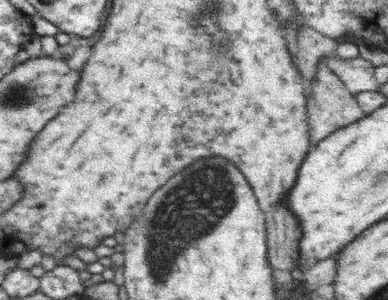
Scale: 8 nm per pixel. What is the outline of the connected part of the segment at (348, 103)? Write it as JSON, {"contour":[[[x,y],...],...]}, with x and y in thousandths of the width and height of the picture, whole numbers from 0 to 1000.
{"contour":[[[866,170],[817,197],[812,247],[791,280],[789,387],[796,417],[796,473],[804,490],[820,483],[825,470],[845,457],[856,440],[907,417],[907,410],[946,383],[946,377],[938,377],[938,367],[925,357],[910,313],[889,290],[887,273],[876,267],[876,253],[866,253],[866,247],[856,240],[856,227],[845,227],[845,197],[851,190],[869,190]]]}

